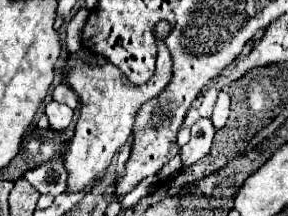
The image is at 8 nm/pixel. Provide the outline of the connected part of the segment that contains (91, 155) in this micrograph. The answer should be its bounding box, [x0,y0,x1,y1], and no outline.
[65,22,173,192]

